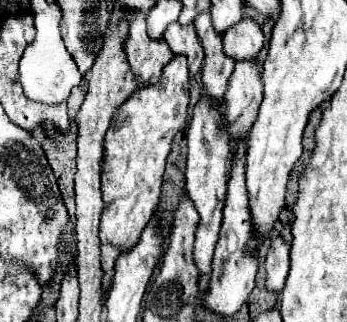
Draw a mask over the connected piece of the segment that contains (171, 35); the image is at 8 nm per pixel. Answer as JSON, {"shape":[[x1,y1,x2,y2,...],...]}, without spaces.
{"shape":[[175,22,175,24,171,24,171,28,167,28,163,38,175,56,181,56,181,54,187,56,189,78,195,78,203,64,203,48,199,48,199,38,195,36,195,26,189,24,187,28,183,28,181,24]]}

